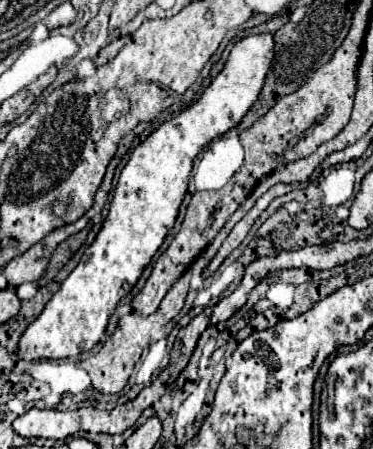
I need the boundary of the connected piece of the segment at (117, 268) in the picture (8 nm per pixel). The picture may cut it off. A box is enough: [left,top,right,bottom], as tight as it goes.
[19,34,273,358]

